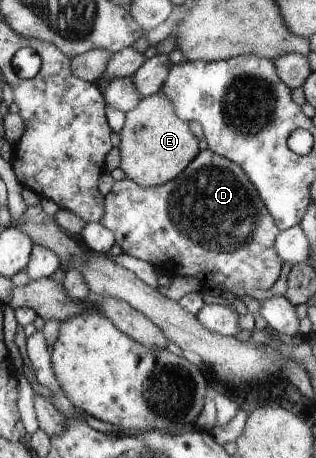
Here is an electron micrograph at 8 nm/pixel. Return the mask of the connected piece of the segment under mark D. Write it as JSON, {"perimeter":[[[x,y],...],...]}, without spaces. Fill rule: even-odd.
{"perimeter":[[[212,149],[202,150],[184,172],[168,184],[146,188],[124,178],[115,181],[104,197],[105,209],[100,223],[114,233],[116,244],[122,247],[123,253],[143,259],[158,271],[172,272],[181,278],[193,277],[202,287],[210,289],[220,286],[224,289],[266,290],[272,288],[280,277],[284,261],[274,249],[281,233],[278,223],[266,209],[245,170]]]}

